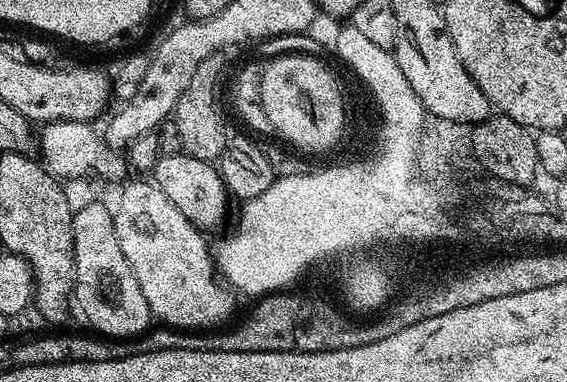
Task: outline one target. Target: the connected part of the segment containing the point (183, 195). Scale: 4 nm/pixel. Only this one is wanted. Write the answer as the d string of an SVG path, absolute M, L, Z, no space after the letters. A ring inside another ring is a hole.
M184 152L177 155L160 155L151 171L151 178L171 204L174 204L187 220L191 220L193 226L210 232L209 230L222 224L227 214L229 193L216 165Z

